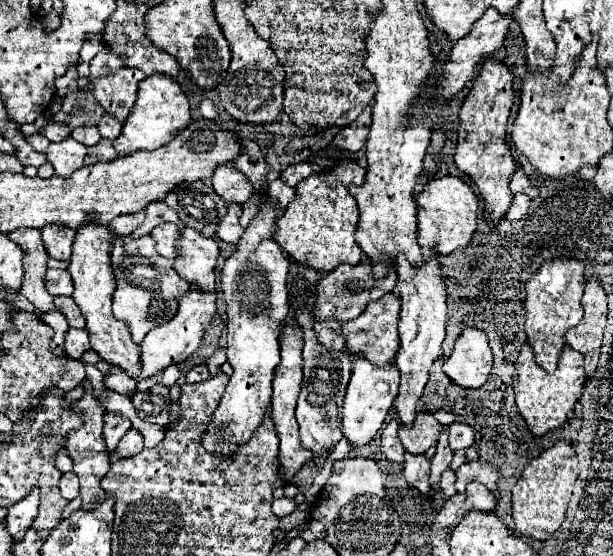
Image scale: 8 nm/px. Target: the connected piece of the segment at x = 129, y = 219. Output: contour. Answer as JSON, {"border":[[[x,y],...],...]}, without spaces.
{"border":[[[139,210],[135,214],[125,214],[125,216],[119,216],[115,220],[111,220],[111,230],[117,234],[117,236],[129,236],[131,232],[135,232],[135,228],[145,220],[145,212]]]}

